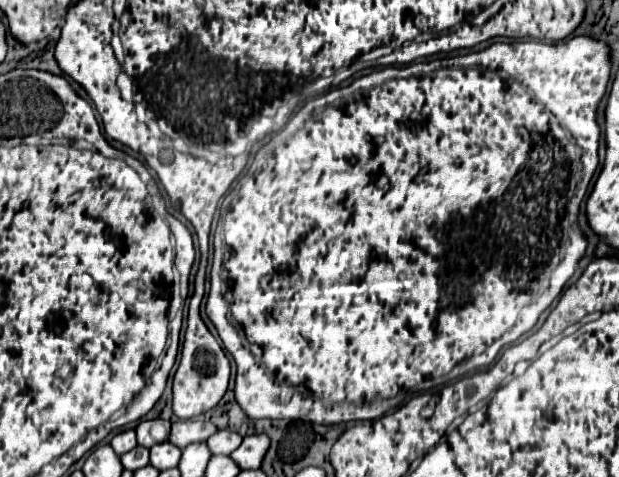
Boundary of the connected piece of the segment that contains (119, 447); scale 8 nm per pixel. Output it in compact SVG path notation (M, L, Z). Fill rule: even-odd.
M129 428L129 430L119 432L119 434L111 440L111 446L113 446L113 450L115 450L119 456L125 454L125 452L129 452L129 450L133 450L133 448L137 446L137 434L135 434L135 430Z

